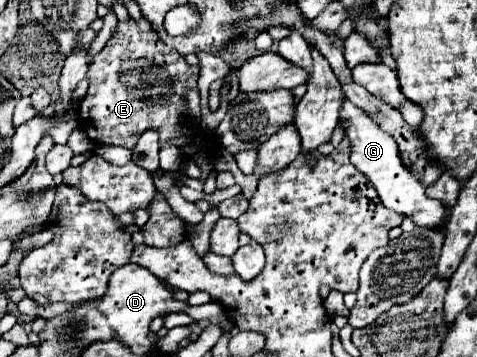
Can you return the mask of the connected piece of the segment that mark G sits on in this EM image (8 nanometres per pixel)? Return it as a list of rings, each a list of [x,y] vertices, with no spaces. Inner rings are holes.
[[[352,102],[342,104],[340,122],[350,140],[350,160],[374,184],[384,206],[394,210],[396,214],[408,216],[420,228],[430,228],[430,230],[444,228],[446,226],[444,206],[440,206],[440,202],[430,200],[424,194],[424,186],[420,186],[420,182],[416,182],[416,176],[400,160],[396,140],[390,134],[386,134],[384,130],[380,130],[380,126],[376,126],[376,122],[364,110],[360,110],[358,106],[352,106]]]

